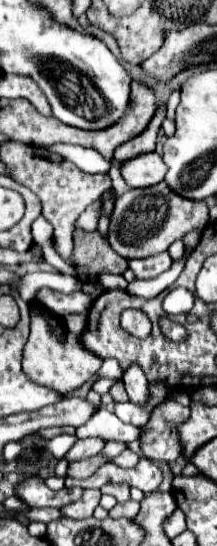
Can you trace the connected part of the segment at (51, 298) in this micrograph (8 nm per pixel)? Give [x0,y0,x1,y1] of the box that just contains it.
[34,288,92,316]

